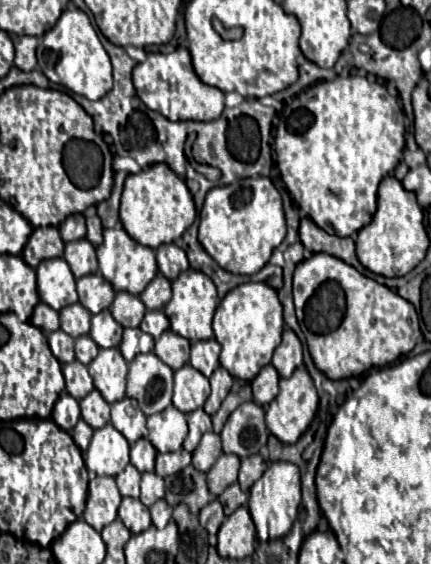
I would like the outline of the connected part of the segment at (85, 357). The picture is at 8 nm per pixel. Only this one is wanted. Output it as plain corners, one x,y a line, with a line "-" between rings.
90,336
76,338
76,360
82,364
90,364
98,354
98,346

